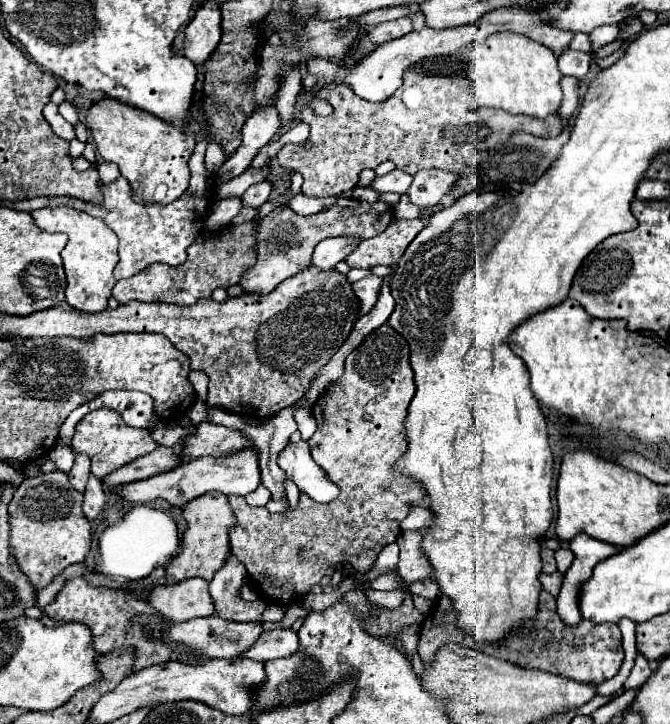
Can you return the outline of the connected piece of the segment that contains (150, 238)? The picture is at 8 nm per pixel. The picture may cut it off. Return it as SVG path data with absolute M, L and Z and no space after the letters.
M198 141L194 155L190 157L190 187L188 191L168 203L168 205L138 205L132 201L130 193L130 183L124 177L118 177L110 185L100 183L102 189L102 203L100 205L90 205L90 201L74 199L74 197L52 197L46 207L74 207L78 211L94 213L106 221L106 225L118 235L118 265L114 267L114 277L116 279L126 279L142 271L144 267L160 261L166 265L182 265L186 261L186 249L190 243L202 233L204 217L208 215L208 209L214 203L214 189L216 185L208 179L206 167L204 167L204 153L206 153L206 141Z

